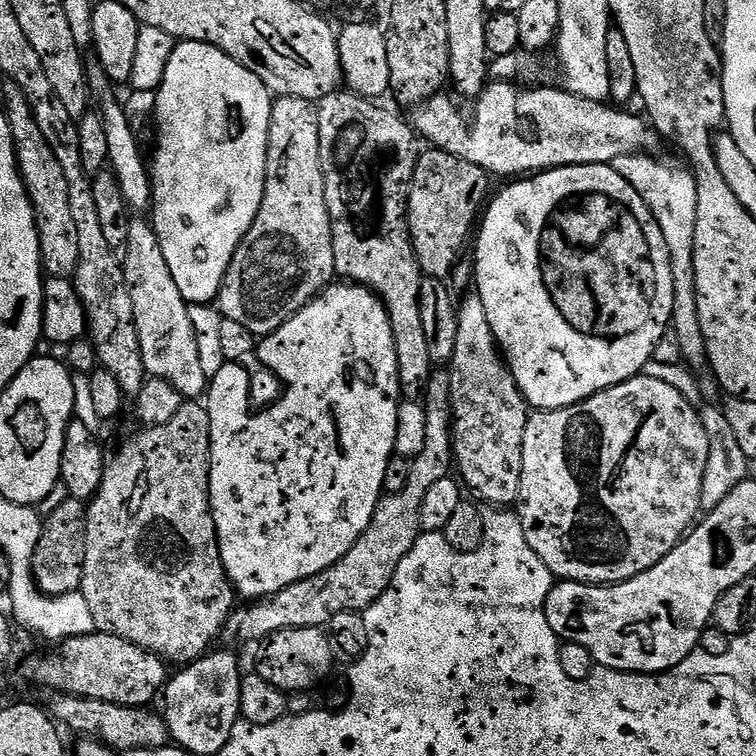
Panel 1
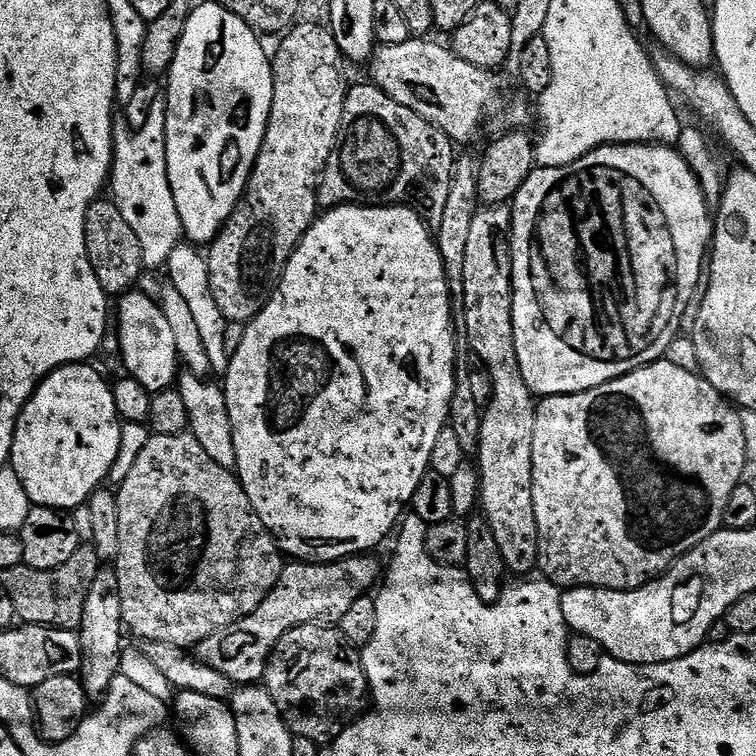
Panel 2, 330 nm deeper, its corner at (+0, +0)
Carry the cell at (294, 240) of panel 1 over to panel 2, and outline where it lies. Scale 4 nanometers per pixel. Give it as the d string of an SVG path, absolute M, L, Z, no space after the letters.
M300 22L281 40L284 41L277 46L276 56L274 52L271 57L272 109L260 153L236 209L220 228L216 239L206 248L214 302L218 302L218 310L222 310L225 320L239 324L253 320L264 309L284 272L286 262L318 215L317 185L324 175L332 149L336 147L344 100L348 96L349 85L344 84L344 72L340 69L342 57L327 27L319 28L316 24Z

